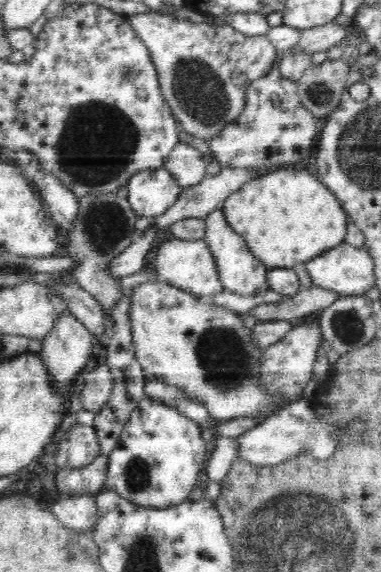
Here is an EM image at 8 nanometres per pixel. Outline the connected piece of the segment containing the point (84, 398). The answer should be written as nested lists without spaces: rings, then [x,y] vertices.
[[[99,365],[91,373],[80,376],[83,387],[79,397],[83,410],[97,414],[110,397],[114,385],[114,377],[109,366]]]

